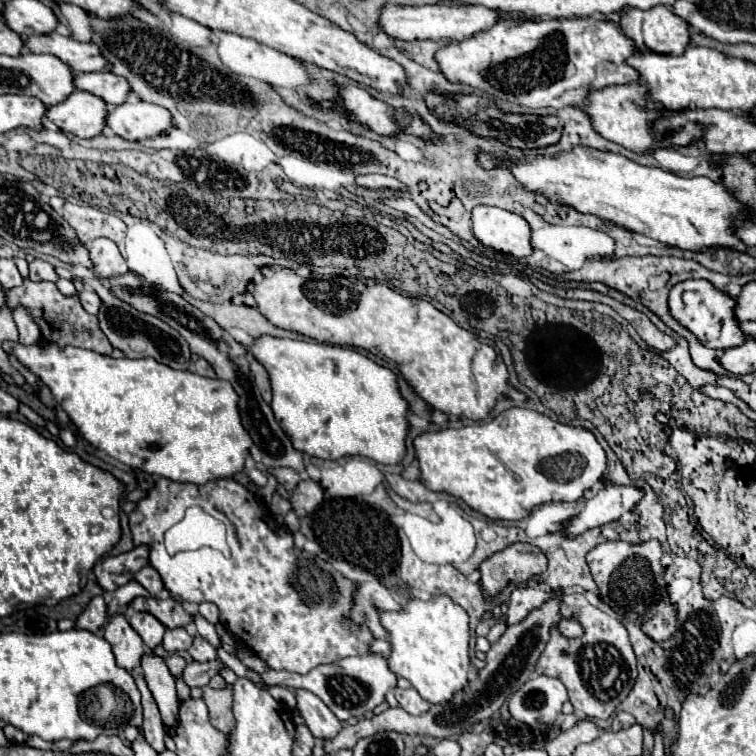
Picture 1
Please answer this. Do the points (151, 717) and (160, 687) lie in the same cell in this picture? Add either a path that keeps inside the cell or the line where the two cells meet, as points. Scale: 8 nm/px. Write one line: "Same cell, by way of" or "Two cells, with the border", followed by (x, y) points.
Two cells, with the border (139, 669), (142, 675), (144, 675), (147, 686), (155, 699), (155, 704), (157, 704), (157, 708), (161, 713), (162, 723), (165, 728)

